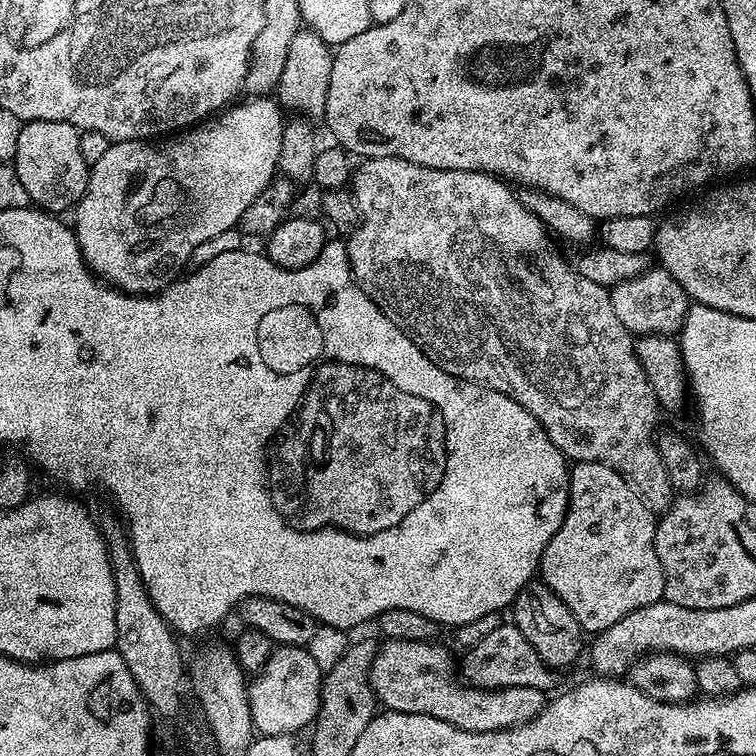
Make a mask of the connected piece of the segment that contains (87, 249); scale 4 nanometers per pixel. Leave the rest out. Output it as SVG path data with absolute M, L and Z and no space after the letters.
M272 98L245 99L245 104L237 103L235 106L229 106L219 114L213 115L211 118L181 131L179 134L169 135L167 138L157 140L118 140L109 143L105 156L97 164L91 165L88 173L88 189L84 191L84 197L80 199L80 203L74 209L74 215L76 215L74 231L76 233L76 241L80 247L80 253L84 256L88 267L101 280L111 284L113 288L120 289L121 292L131 292L133 296L161 292L163 288L167 288L173 280L177 279L189 267L188 259L203 244L208 244L211 240L218 239L223 232L228 232L231 228L235 229L239 225L242 214L246 214L246 206L250 206L250 202L254 202L254 198L258 198L258 194L265 192L269 184L278 175L280 151L282 150L282 130L286 123L286 116L275 99L268 99Z

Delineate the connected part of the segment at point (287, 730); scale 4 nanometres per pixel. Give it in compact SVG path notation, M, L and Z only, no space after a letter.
M273 647L263 668L251 677L248 689L250 714L261 736L292 736L315 721L320 712L322 667L307 647Z

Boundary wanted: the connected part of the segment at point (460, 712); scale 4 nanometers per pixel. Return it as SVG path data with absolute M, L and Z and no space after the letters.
M389 639L379 645L372 663L372 689L387 711L427 714L467 732L497 732L530 722L544 708L545 693L530 686L473 688L461 682L457 661L455 664L451 654L436 643Z

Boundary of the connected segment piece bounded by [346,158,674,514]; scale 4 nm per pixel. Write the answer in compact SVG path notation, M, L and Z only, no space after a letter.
M368 158L361 164L364 165L355 169L350 181L359 208L359 223L347 237L346 243L352 276L360 289L374 302L374 306L378 306L382 314L386 314L386 318L390 318L394 326L402 329L442 370L514 398L514 402L538 418L540 425L548 431L550 442L554 442L554 446L558 446L558 450L569 461L598 462L610 466L627 479L628 485L653 514L667 512L674 499L674 489L666 474L666 466L662 466L654 435L657 431L658 405L646 372L636 356L634 337L626 330L626 326L622 326L622 322L618 322L618 314L614 314L609 289L590 282L590 278L584 278L569 261L567 264L556 253L556 248L552 245L553 237L544 223L530 210L526 210L526 206L522 206L519 195L515 191L511 192L508 189L511 187L503 179L486 172L427 168L402 158Z

